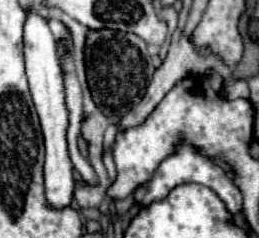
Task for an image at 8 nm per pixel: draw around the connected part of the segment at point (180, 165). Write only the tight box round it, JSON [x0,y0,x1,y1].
[134,143,242,213]

